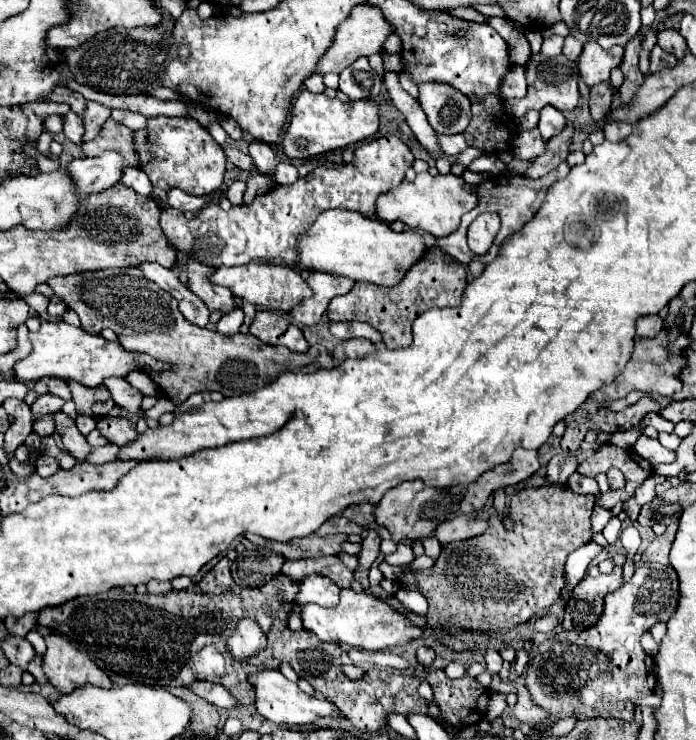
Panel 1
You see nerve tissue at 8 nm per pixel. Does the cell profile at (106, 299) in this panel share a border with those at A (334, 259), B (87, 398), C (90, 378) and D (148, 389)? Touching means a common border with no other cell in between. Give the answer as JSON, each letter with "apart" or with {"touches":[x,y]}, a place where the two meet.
{"A":"apart","B":"apart","C":{"touches":[147,355]},"D":{"touches":[154,382]}}

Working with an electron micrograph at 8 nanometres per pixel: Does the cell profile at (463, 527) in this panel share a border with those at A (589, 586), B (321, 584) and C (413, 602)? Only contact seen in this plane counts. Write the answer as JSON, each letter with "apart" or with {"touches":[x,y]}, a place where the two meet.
{"A":"apart","B":"apart","C":"apart"}

